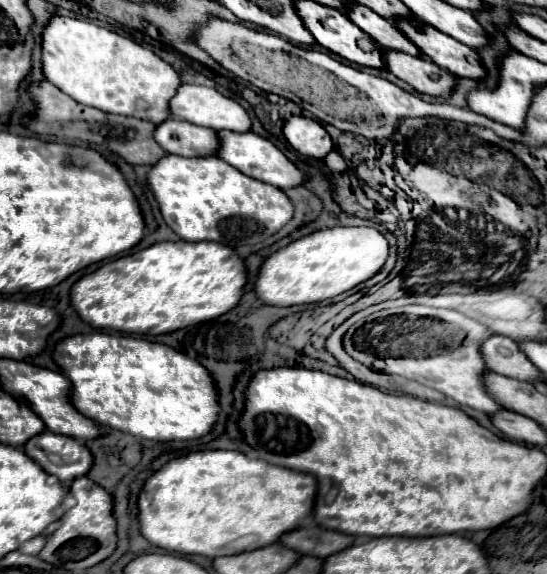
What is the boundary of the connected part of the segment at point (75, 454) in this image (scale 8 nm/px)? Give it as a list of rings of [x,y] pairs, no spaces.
[[[45,431],[27,441],[25,453],[63,483],[91,471],[91,451],[83,441],[73,437]]]

